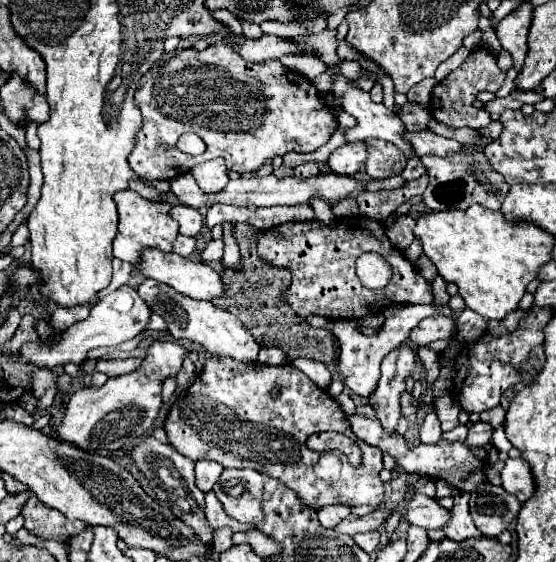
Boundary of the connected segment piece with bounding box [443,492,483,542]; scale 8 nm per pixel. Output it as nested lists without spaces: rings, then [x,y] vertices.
[[[455,492],[453,496],[455,500],[455,506],[451,510],[451,522],[443,528],[445,536],[449,540],[455,540],[455,542],[461,542],[465,538],[481,538],[483,534],[477,530],[477,526],[473,524],[471,516],[469,516],[469,494],[467,492]]]

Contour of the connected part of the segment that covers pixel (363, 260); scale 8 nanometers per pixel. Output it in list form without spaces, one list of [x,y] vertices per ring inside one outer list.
[[[365,252],[357,258],[357,276],[367,288],[383,288],[391,280],[391,266],[383,256]]]

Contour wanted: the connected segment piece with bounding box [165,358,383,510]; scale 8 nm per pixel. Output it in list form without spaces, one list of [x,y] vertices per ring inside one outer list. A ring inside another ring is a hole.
[[[211,358],[211,360],[207,360],[207,364],[205,364],[205,368],[203,368],[203,372],[201,372],[201,376],[185,390],[185,394],[181,392],[181,396],[175,400],[175,404],[173,404],[173,408],[171,408],[171,412],[169,412],[169,416],[167,416],[167,422],[165,422],[165,432],[167,432],[167,438],[169,438],[169,442],[173,444],[173,448],[179,452],[179,454],[183,454],[183,456],[187,456],[187,458],[191,458],[191,460],[213,460],[213,462],[219,462],[221,466],[225,466],[225,468],[253,468],[253,470],[257,470],[257,472],[261,472],[261,474],[267,474],[267,476],[273,476],[273,478],[279,478],[281,482],[285,482],[291,490],[295,490],[299,496],[301,496],[301,500],[307,504],[307,506],[311,506],[311,508],[315,508],[315,510],[319,510],[319,508],[323,508],[323,506],[329,506],[329,504],[345,504],[345,506],[371,506],[371,508],[377,508],[377,506],[381,506],[383,504],[383,482],[379,480],[379,472],[381,472],[381,468],[383,468],[383,462],[381,462],[381,450],[379,448],[373,448],[373,446],[367,446],[365,442],[361,442],[359,438],[355,440],[355,434],[351,432],[351,426],[349,426],[349,420],[347,420],[347,416],[343,414],[343,410],[341,410],[341,406],[337,404],[337,400],[335,398],[331,398],[325,390],[321,390],[319,386],[315,386],[311,380],[309,380],[309,376],[307,374],[303,374],[301,370],[297,370],[295,366],[265,366],[265,364],[255,364],[255,366],[235,366],[235,362],[231,362],[229,358],[227,360],[215,360],[215,358]],[[273,388],[279,388],[281,392],[277,394],[277,396],[269,396],[269,390],[273,390]],[[315,432],[341,432],[341,434],[345,434],[345,436],[349,436],[349,438],[353,438],[357,444],[359,444],[359,448],[361,448],[361,452],[363,452],[363,456],[361,456],[361,466],[353,466],[351,462],[349,462],[349,458],[343,454],[343,452],[339,452],[339,450],[327,450],[327,452],[313,452],[313,450],[309,450],[307,448],[307,438],[311,436],[311,434],[315,434]]]

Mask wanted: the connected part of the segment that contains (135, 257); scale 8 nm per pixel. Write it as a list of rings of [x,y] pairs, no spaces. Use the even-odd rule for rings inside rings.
[[[123,190],[115,194],[117,210],[119,210],[119,230],[113,240],[113,256],[125,260],[129,264],[141,262],[143,250],[157,248],[161,252],[173,252],[173,242],[179,234],[179,224],[169,214],[169,204],[149,202],[131,190]]]

